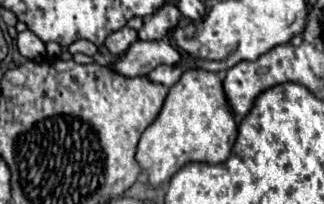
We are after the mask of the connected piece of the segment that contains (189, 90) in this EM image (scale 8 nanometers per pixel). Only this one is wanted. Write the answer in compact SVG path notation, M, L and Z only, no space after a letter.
M188 69L182 73L180 81L170 87L168 97L162 105L162 111L152 121L152 125L148 125L148 129L142 133L136 147L136 161L142 167L142 171L148 175L150 187L166 187L172 175L178 169L182 169L186 163L192 163L192 161L210 163L210 165L224 163L232 151L236 135L238 135L238 125L226 103L222 81L216 77L216 73L210 73L206 69Z

